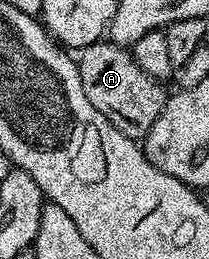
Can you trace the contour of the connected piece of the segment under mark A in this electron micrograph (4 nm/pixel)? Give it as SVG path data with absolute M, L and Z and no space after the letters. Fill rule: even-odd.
M98 42L80 49L77 60L79 78L83 82L83 94L87 94L87 102L115 126L125 136L140 141L155 126L155 118L163 110L167 99L158 81L151 79L135 62L132 51L128 47L112 42Z

